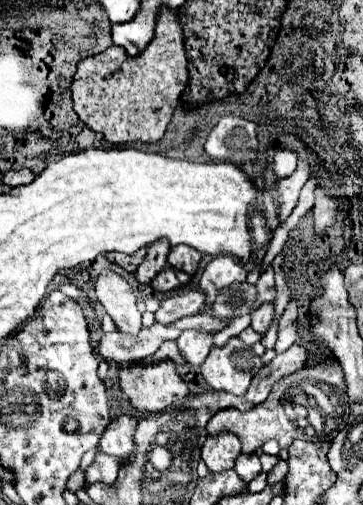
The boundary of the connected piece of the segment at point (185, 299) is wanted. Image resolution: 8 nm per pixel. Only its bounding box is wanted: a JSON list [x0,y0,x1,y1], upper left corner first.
[157,288,203,324]

